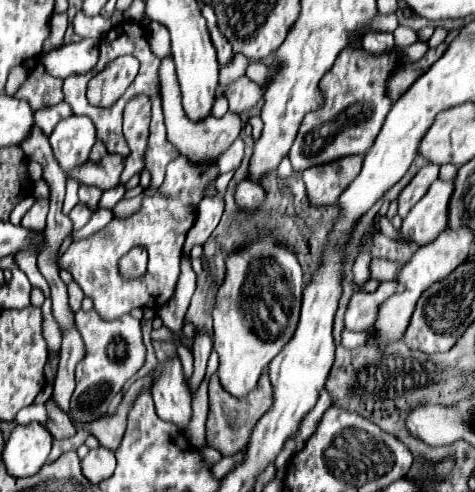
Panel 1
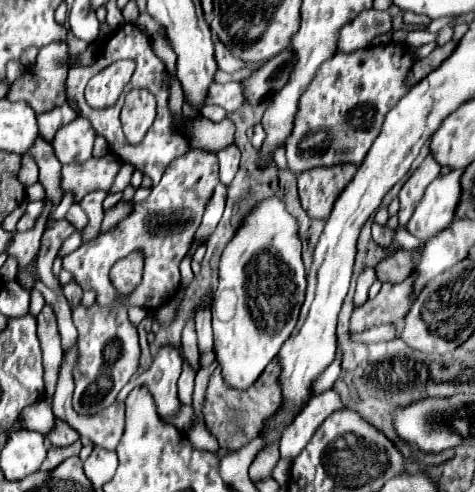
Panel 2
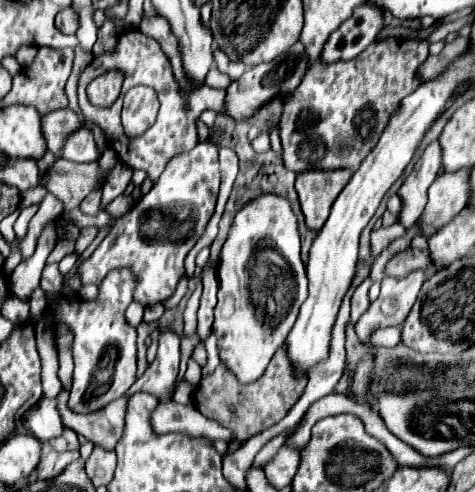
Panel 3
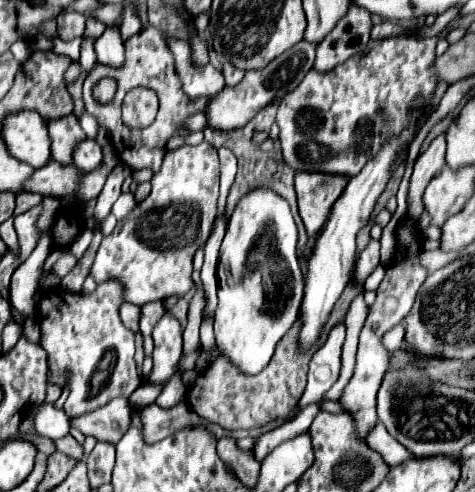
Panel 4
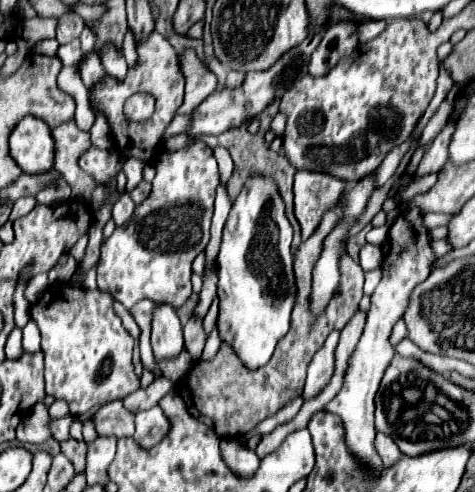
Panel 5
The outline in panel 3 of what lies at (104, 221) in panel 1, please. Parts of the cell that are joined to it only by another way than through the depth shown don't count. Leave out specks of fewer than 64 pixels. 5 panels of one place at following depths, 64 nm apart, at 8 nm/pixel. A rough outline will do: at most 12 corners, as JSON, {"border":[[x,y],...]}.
{"border":[[60,240],[46,260],[59,263],[74,252],[75,241]]}

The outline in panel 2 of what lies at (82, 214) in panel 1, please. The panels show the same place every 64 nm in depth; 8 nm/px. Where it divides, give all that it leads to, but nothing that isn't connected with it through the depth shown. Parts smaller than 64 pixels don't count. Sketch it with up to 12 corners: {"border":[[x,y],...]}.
{"border":[[78,204],[68,210],[68,218],[78,230],[88,224],[88,216]]}

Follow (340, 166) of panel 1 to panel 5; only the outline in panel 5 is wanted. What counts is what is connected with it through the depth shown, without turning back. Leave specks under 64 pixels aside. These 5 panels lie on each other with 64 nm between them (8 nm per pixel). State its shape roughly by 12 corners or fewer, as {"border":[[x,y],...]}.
{"border":[[300,170],[294,214],[306,240],[346,180]]}

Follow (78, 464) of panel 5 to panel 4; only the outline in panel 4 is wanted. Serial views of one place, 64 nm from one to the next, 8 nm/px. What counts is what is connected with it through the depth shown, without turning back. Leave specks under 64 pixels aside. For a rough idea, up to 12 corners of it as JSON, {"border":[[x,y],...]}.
{"border":[[72,434],[56,440],[58,452],[82,458],[82,446],[74,440]]}

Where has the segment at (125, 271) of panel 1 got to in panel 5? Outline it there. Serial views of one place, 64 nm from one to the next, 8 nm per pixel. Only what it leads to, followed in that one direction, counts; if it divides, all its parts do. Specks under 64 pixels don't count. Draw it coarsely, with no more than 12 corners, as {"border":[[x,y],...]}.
{"border":[[104,290],[30,308],[46,392],[82,416],[140,388]]}

